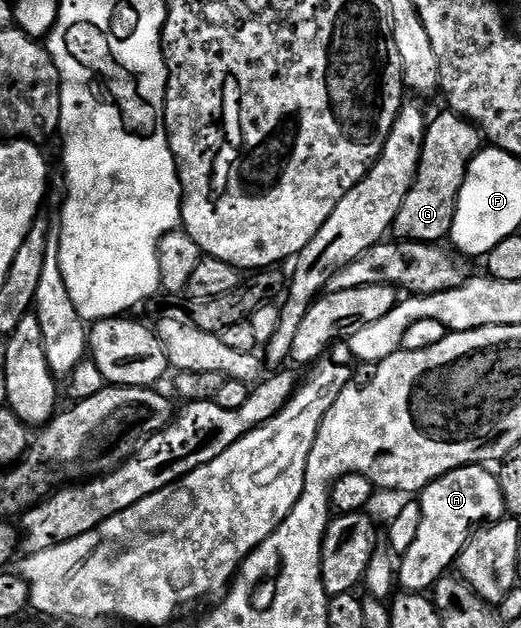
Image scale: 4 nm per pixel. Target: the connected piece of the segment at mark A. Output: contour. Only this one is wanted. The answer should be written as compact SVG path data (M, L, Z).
M487 466L459 467L438 477L419 492L422 525L414 545L398 559L398 583L404 591L431 592L436 582L453 570L472 532L489 521L505 518L504 497L499 478Z

